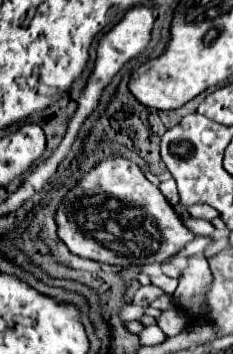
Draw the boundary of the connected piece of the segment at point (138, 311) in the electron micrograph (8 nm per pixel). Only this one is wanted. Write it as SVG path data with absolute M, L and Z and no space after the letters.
M127 304L127 308L121 310L119 314L121 314L121 318L123 318L125 322L129 322L129 320L139 320L139 318L145 314L145 308L139 308L137 304Z

